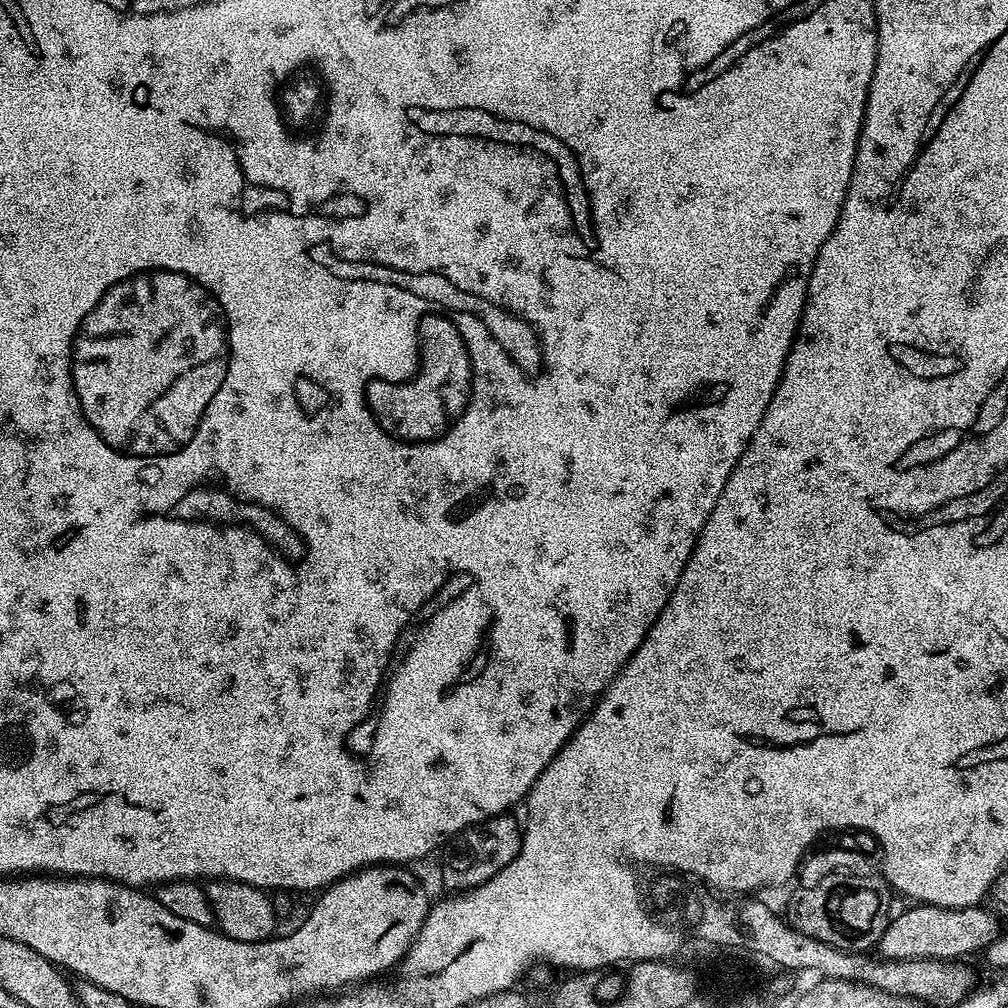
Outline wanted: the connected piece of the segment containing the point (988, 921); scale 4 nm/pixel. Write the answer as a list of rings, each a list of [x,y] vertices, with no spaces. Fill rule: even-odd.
[[[913,903],[905,912],[897,911],[882,934],[878,952],[886,960],[954,960],[967,952],[983,953],[1000,935],[1000,920],[984,906],[943,908],[933,904]]]

